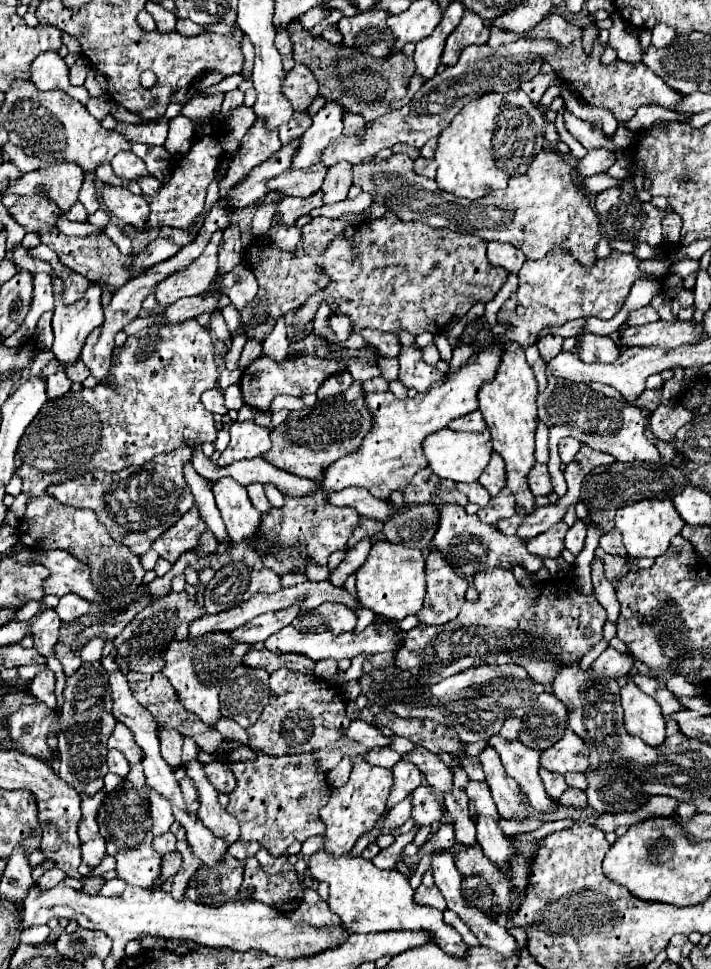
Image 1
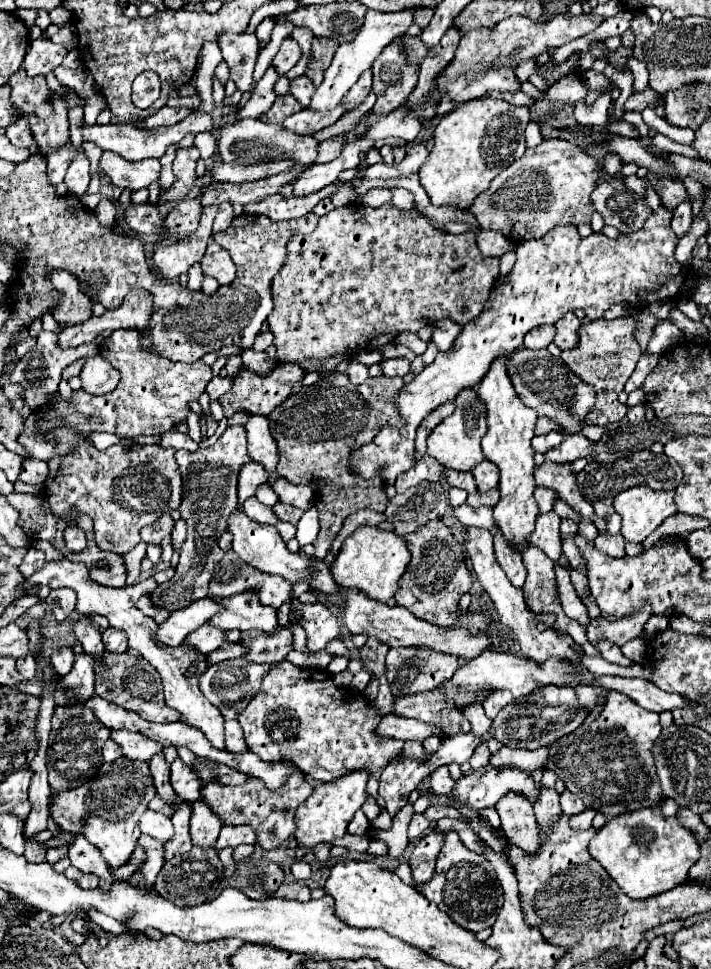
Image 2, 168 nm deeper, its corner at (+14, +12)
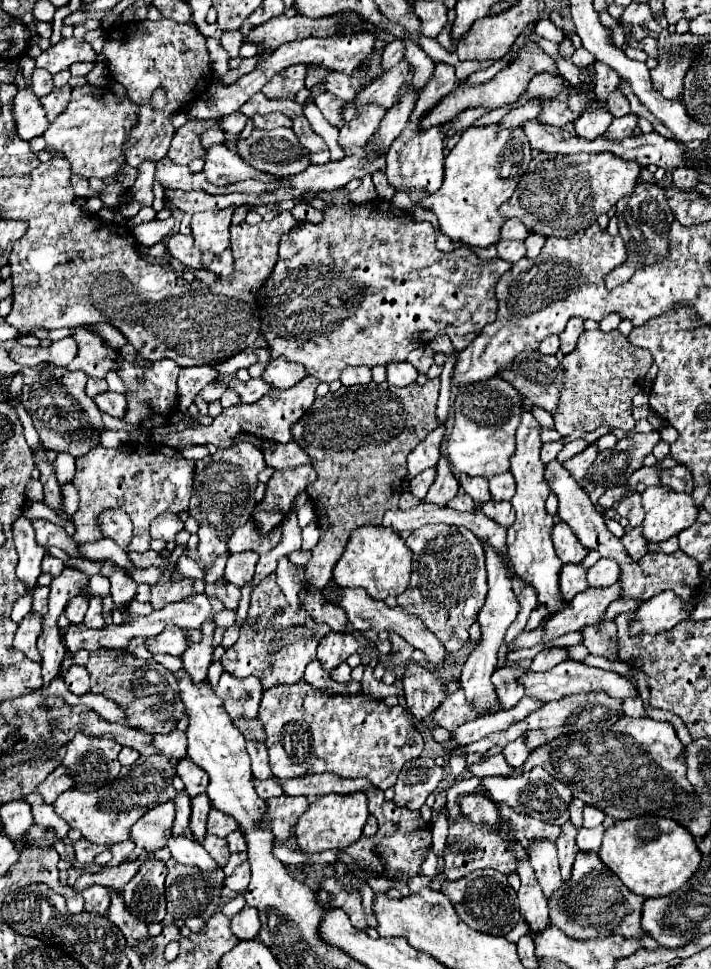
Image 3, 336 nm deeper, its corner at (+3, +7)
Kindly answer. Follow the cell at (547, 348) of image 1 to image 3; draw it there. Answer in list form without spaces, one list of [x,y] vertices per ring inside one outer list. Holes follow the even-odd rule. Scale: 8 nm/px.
[[[557,335],[545,337],[545,341],[539,345],[539,351],[547,353],[547,355],[555,355],[559,351],[559,337]]]

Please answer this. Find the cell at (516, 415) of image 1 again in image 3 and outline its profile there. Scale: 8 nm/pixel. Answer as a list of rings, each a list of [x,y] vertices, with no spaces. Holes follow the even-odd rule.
[[[523,411],[521,415],[521,425],[517,429],[517,451],[511,459],[511,473],[517,481],[517,493],[511,499],[511,505],[515,507],[517,519],[509,527],[507,533],[507,555],[513,565],[515,575],[519,575],[525,583],[533,585],[537,591],[537,605],[547,607],[547,615],[543,621],[547,621],[553,613],[559,609],[565,609],[565,599],[559,593],[559,573],[561,573],[561,561],[555,555],[553,541],[551,541],[551,531],[553,531],[553,517],[545,511],[545,501],[549,497],[549,485],[545,483],[543,471],[545,465],[539,461],[539,451],[541,451],[541,427],[531,415],[531,411]]]

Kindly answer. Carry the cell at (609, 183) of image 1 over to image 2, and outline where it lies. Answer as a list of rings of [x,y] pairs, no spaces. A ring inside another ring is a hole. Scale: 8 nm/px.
[[[620,176],[620,180],[622,180],[630,190],[634,190],[636,194],[646,196],[646,186],[644,186],[644,182],[642,182],[638,176]]]

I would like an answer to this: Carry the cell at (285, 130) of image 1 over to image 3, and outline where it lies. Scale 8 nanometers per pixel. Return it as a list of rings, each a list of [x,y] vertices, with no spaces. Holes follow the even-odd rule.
[[[269,113],[269,115],[253,115],[253,129],[265,129],[271,131],[275,127],[293,127],[293,121],[285,117],[283,113]]]

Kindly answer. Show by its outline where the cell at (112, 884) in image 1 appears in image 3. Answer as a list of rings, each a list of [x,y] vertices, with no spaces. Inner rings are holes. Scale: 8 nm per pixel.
[[[93,885],[93,887],[85,889],[83,899],[85,899],[85,911],[89,911],[89,913],[105,915],[109,911],[109,891],[105,887]]]

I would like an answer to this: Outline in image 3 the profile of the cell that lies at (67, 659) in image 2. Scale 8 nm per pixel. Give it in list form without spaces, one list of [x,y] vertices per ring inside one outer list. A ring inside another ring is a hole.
[[[79,665],[69,667],[69,671],[65,673],[65,683],[67,683],[67,689],[73,695],[85,695],[85,693],[91,691],[89,673],[87,673],[85,667],[79,667]]]

